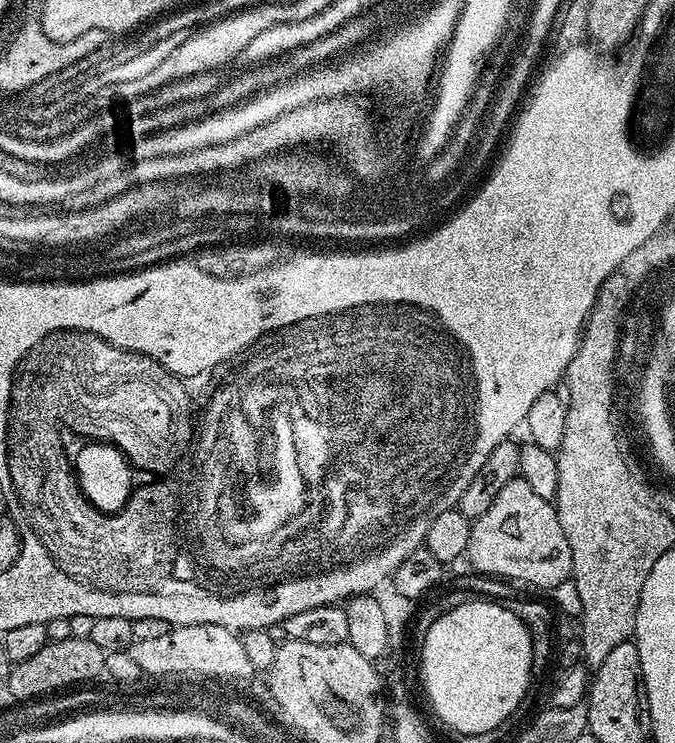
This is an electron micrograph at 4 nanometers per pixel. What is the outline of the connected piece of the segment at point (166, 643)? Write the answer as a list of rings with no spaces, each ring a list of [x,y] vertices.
[[[177,624],[158,638],[147,642],[135,641],[130,651],[145,677],[193,672],[196,676],[209,676],[212,680],[244,680],[254,672],[241,637],[221,624]]]

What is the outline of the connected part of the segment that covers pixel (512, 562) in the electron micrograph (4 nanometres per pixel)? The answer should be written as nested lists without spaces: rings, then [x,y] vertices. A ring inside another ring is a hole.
[[[519,478],[506,482],[490,510],[472,521],[466,561],[473,573],[505,582],[521,580],[532,588],[551,590],[572,574],[572,555],[558,522],[555,503],[539,494]]]

